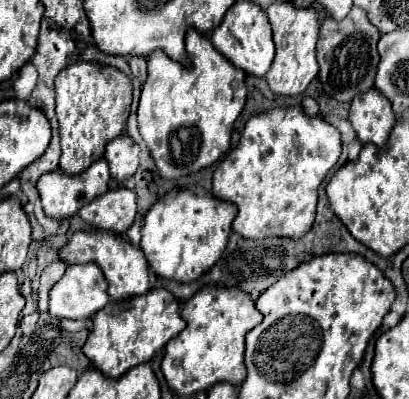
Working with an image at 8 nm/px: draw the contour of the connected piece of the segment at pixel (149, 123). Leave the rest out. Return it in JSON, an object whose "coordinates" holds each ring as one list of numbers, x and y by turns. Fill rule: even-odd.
{"coordinates":[[194,27,188,29,186,35,186,53,190,57,190,65,176,63,168,59,162,51,154,51,148,57,148,79,142,85,140,105,138,105,138,131,144,143,150,149,150,155,156,161,156,167,164,179,178,179,200,171,212,163,216,163,230,147,230,131,236,117,243,110,248,90,246,73,236,69,224,55,220,55,206,35,200,35]]}

